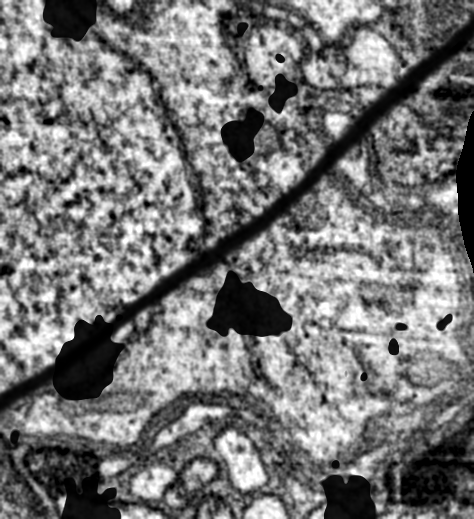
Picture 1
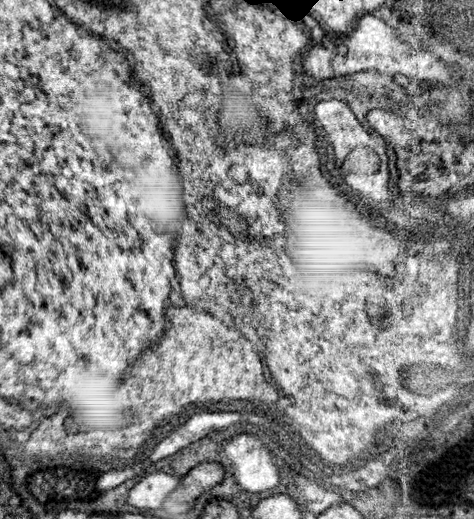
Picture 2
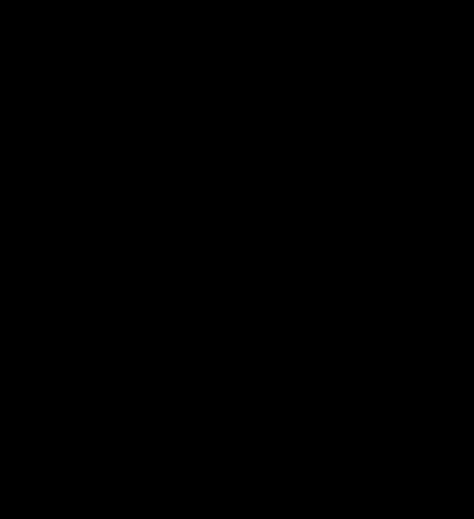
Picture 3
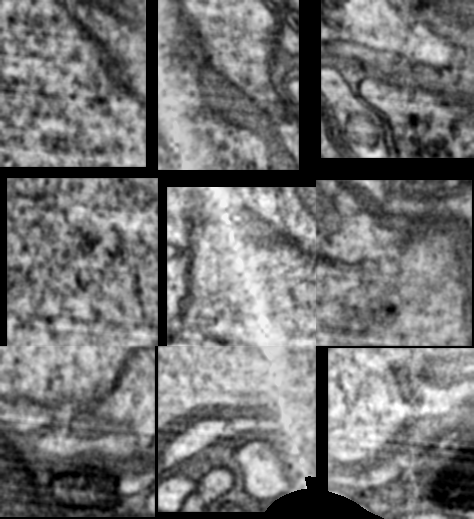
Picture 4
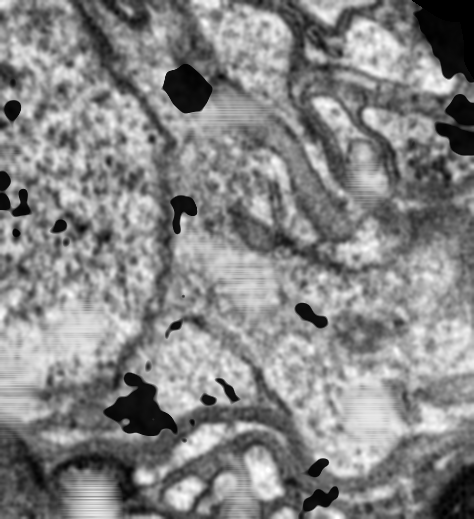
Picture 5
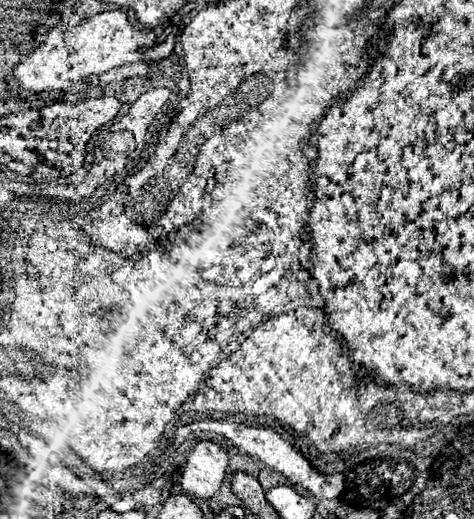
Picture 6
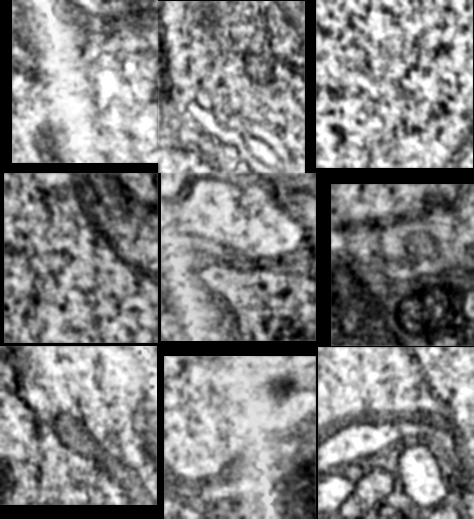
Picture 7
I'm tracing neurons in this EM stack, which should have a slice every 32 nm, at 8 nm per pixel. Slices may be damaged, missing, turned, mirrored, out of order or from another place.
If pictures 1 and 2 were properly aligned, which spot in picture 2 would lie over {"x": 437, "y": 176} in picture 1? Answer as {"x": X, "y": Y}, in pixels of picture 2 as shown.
{"x": 460, "y": 190}

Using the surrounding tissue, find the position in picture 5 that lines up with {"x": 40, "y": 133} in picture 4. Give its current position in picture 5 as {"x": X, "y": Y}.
{"x": 49, "y": 126}

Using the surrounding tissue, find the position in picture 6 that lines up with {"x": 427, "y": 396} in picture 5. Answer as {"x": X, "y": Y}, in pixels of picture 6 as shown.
{"x": 57, "y": 372}

